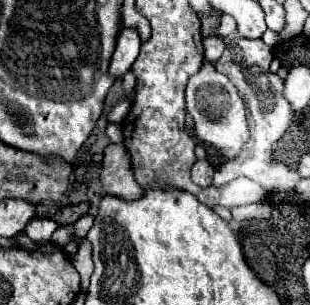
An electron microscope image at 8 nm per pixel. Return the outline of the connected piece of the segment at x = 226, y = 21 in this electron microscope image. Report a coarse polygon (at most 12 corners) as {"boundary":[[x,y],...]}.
{"boundary":[[221,16],[217,36],[225,38],[237,32],[231,16]]}

